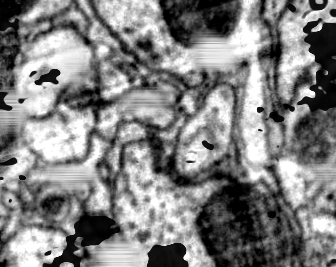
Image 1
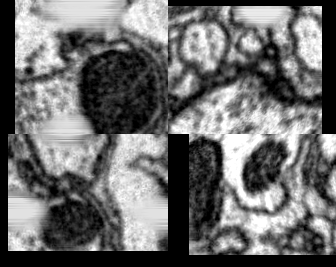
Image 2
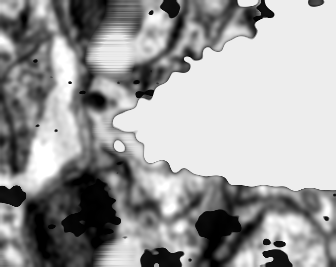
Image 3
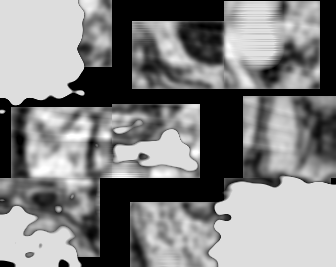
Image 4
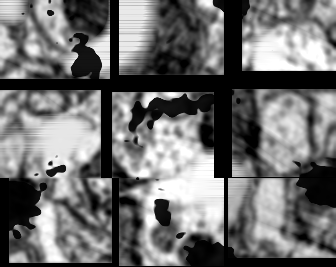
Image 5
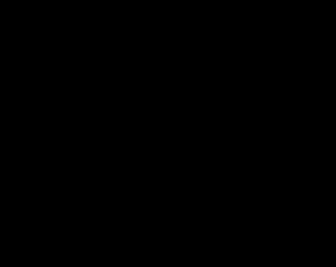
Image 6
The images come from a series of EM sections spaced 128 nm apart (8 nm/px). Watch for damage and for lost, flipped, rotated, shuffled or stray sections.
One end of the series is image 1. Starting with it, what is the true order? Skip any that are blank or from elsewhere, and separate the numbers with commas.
1, 4, 5, 3, 2

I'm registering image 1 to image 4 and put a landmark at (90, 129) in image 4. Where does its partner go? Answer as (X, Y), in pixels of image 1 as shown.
(85, 107)

